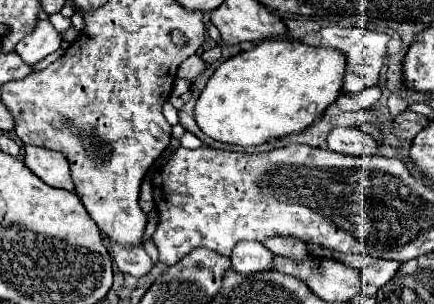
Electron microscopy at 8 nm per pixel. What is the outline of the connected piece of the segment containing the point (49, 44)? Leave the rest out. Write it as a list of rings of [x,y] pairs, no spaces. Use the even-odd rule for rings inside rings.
[[[44,19],[44,21],[36,21],[34,31],[18,41],[16,53],[28,65],[34,65],[34,63],[42,61],[46,55],[60,49],[60,43],[62,43],[60,33],[50,25],[50,21]]]

